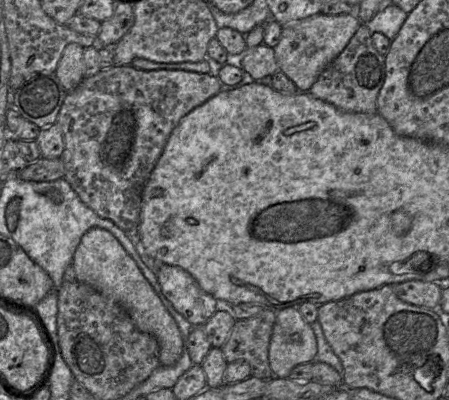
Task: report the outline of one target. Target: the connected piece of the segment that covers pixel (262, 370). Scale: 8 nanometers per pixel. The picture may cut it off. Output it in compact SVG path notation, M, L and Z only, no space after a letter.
M266 308L251 318L236 320L228 339L221 347L227 363L244 360L251 367L251 376L263 380L277 378L268 359L276 315L276 311Z

